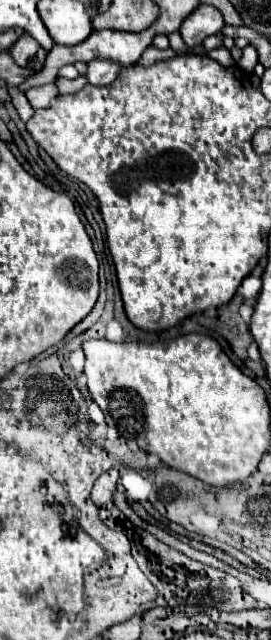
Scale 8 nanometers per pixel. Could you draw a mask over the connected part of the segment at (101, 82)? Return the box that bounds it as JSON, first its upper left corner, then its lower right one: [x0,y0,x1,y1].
[86,60,120,86]

